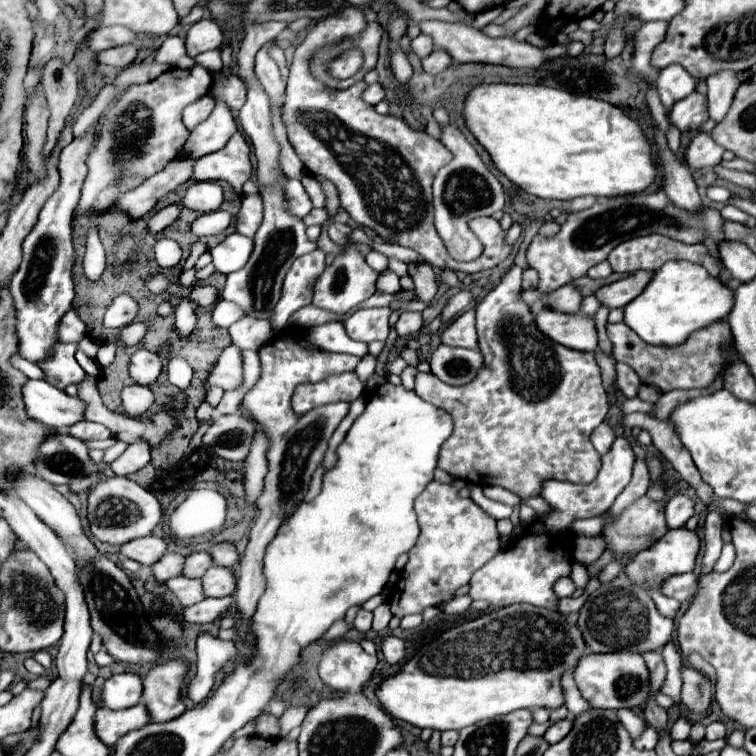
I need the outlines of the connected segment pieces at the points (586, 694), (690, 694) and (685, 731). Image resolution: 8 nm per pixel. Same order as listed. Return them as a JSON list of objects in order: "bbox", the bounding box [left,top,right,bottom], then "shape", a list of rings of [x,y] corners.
[{"bbox":[574,652,648,708],"shape":[[[612,652],[612,654],[584,654],[574,670],[574,682],[582,698],[592,708],[634,708],[648,700],[648,668],[640,654]]]},{"bbox":[682,668,714,714],"shape":[[[682,668],[682,702],[690,712],[702,714],[714,696],[714,684],[694,668]]]},{"bbox":[670,712,692,740],"shape":[[[684,712],[684,714],[680,714],[680,718],[674,722],[674,726],[670,728],[670,736],[672,736],[672,740],[686,740],[688,738],[688,734],[690,734],[690,724],[692,722],[692,718],[690,718],[690,714],[688,712]]]}]

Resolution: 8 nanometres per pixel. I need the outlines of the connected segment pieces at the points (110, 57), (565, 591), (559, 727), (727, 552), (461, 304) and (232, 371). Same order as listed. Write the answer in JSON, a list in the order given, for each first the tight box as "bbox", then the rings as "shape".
[{"bbox":[98,44,138,68],"shape":[[[128,44],[128,46],[116,46],[112,50],[104,50],[98,52],[98,62],[100,64],[110,64],[110,66],[118,66],[118,68],[128,68],[130,64],[134,64],[138,56],[138,48]]]},{"bbox":[554,578,576,598],"shape":[[[560,578],[560,582],[556,582],[554,590],[562,598],[562,596],[572,596],[574,590],[576,590],[576,586],[574,586],[574,582],[570,578]]]},{"bbox":[544,718,572,744],"shape":[[[570,718],[560,720],[560,722],[554,722],[554,724],[548,728],[548,732],[544,734],[544,740],[546,740],[548,744],[556,744],[556,742],[560,742],[560,740],[568,734],[570,724],[572,724],[572,720],[570,720]]]},{"bbox":[714,544,734,572],"shape":[[[724,544],[722,554],[720,554],[714,570],[716,570],[716,572],[726,572],[726,570],[732,566],[732,562],[734,562],[734,546],[732,546],[732,544]]]},{"bbox":[442,288,472,324],"shape":[[[462,288],[462,290],[450,300],[450,304],[444,308],[444,312],[442,312],[442,322],[444,322],[444,324],[450,322],[450,318],[454,318],[456,314],[460,314],[470,302],[472,302],[472,290],[470,290],[470,288]]]},{"bbox":[204,346,242,394],"shape":[[[228,346],[222,352],[218,364],[210,370],[210,374],[206,378],[204,383],[205,393],[207,394],[212,386],[219,386],[224,388],[224,390],[230,390],[230,388],[236,388],[240,382],[242,382],[240,350],[238,350],[238,346]]]}]

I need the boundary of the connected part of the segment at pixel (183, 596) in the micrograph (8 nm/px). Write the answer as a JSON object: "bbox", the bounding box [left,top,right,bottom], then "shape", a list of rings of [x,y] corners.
{"bbox":[164,576,206,606],"shape":[[[180,576],[180,578],[166,580],[164,584],[174,590],[174,594],[180,598],[180,602],[184,606],[194,606],[194,604],[198,604],[198,602],[202,602],[206,598],[204,596],[204,588],[202,588],[202,582],[198,578]]]}

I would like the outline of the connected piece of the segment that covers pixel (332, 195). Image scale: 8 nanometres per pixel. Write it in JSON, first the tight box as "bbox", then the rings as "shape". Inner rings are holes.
{"bbox":[316,178,340,216],"shape":[[[316,178],[320,184],[322,184],[322,188],[324,188],[324,192],[326,192],[326,208],[328,208],[328,212],[334,216],[336,214],[336,210],[340,208],[340,202],[338,202],[338,192],[336,192],[336,188],[328,182],[328,180],[324,180],[324,178]]]}

